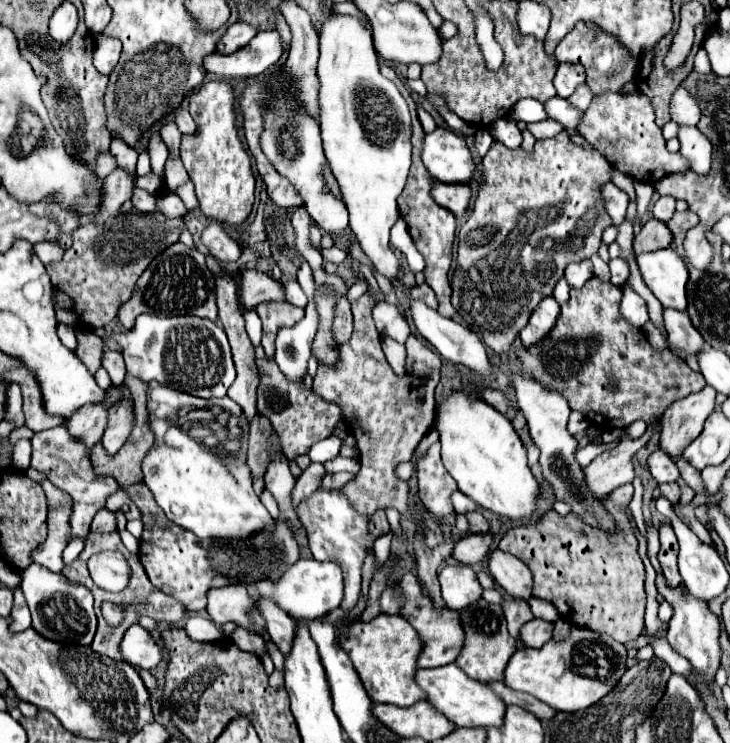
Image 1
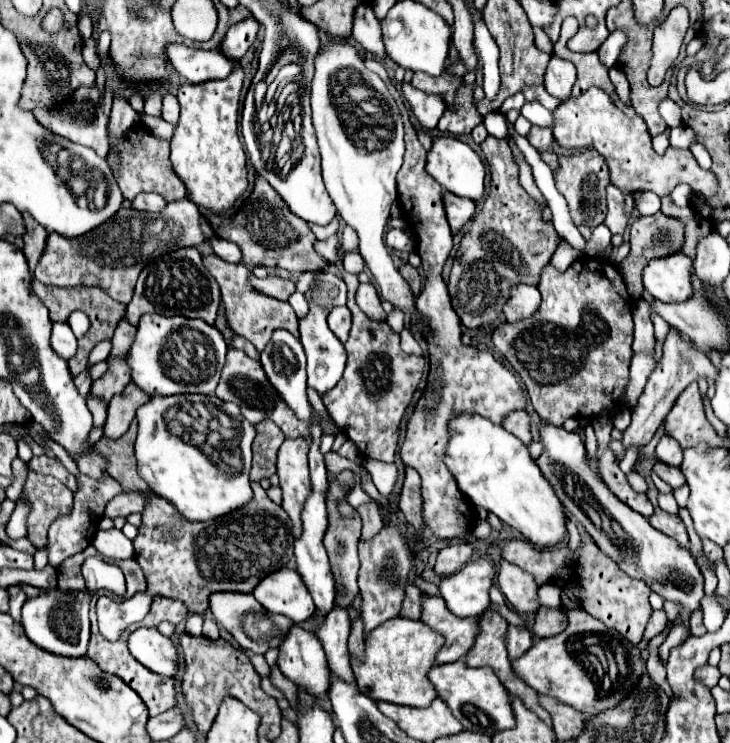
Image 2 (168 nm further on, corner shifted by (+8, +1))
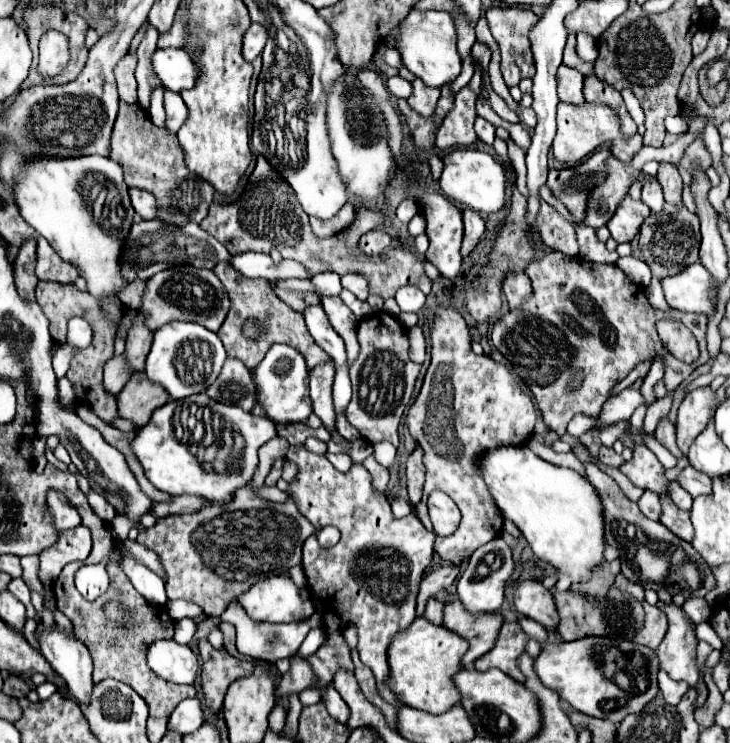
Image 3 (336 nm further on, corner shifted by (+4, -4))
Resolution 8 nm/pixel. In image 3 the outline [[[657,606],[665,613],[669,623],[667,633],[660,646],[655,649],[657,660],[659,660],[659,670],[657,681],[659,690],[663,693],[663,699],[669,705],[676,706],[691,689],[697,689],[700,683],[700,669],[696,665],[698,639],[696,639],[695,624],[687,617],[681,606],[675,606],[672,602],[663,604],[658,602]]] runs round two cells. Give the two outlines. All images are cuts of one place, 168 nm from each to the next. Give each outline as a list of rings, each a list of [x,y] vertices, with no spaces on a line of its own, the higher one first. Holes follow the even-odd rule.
[[[672,602],[657,606],[665,613],[669,623],[667,633],[660,646],[655,649],[659,668],[670,675],[670,678],[684,681],[691,689],[697,689],[700,683],[700,669],[696,665],[698,639],[695,624],[687,617],[681,606]]]
[[[662,668],[658,670],[657,681],[659,690],[663,693],[663,699],[666,700],[669,705],[676,706],[683,695],[691,690],[691,687],[684,681],[670,678],[670,675]]]

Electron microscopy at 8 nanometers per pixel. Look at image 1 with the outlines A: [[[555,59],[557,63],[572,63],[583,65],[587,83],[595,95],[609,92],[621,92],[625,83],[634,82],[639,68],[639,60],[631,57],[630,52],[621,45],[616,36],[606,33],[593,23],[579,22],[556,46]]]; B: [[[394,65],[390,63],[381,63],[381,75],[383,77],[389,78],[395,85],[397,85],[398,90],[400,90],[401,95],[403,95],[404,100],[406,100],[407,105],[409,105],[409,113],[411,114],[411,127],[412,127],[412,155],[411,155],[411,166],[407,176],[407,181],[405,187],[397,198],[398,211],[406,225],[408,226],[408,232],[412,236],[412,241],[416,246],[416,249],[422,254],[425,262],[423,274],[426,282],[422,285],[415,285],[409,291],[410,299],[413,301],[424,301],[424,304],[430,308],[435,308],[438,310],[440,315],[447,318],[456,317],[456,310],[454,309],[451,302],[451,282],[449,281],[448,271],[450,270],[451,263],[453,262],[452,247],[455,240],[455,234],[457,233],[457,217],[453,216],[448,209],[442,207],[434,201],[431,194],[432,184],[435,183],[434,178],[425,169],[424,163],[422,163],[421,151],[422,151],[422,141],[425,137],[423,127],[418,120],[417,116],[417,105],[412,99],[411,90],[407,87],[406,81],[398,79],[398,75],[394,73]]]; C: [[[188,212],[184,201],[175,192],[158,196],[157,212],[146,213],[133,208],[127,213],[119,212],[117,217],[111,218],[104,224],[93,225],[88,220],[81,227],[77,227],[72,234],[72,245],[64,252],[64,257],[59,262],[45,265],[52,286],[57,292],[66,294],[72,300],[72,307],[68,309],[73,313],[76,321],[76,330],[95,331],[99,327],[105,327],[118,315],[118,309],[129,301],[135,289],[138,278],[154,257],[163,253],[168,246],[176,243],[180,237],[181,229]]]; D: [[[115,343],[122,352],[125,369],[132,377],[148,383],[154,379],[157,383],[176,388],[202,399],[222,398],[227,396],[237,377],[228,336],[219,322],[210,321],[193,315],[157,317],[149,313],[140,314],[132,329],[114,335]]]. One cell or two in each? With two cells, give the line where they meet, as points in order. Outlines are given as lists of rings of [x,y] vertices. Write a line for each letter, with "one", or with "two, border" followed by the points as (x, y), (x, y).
A: one
B: two, border (426, 282), (436, 297), (438, 303), (436, 309)
C: two, border (157, 212), (159, 211), (168, 218), (185, 218)
D: one

